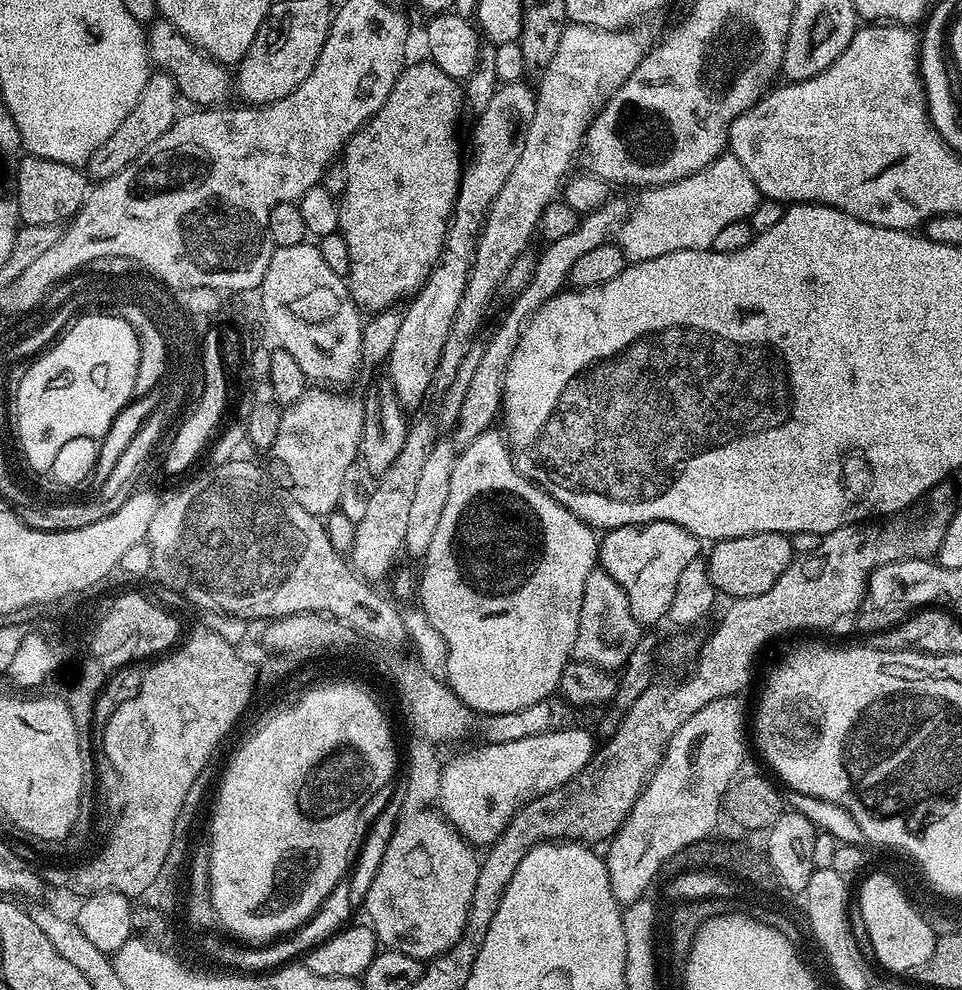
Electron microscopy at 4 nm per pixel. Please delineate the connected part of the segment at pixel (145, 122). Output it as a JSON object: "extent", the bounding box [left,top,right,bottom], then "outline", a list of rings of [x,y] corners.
{"extent":[87,70,178,181],"outline":[[[159,70],[153,71],[138,102],[134,102],[134,110],[130,110],[130,114],[122,118],[122,126],[118,126],[118,130],[114,130],[114,134],[110,134],[110,138],[106,138],[106,142],[102,142],[102,146],[88,160],[87,175],[97,181],[110,178],[118,174],[118,170],[130,166],[130,162],[134,162],[134,158],[138,158],[142,150],[154,146],[154,142],[158,142],[158,138],[162,138],[162,134],[166,134],[166,130],[170,130],[170,126],[178,118],[176,100],[178,101],[178,91],[174,78]]]}

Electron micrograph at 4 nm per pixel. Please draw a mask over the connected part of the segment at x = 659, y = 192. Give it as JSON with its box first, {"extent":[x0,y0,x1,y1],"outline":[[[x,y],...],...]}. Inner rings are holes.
{"extent":[618,154,762,261],"outline":[[[731,154],[719,156],[702,170],[690,174],[673,184],[661,184],[659,188],[645,188],[631,205],[630,211],[619,225],[618,243],[629,261],[649,260],[658,258],[662,254],[670,254],[678,250],[708,250],[711,249],[715,236],[730,222],[748,220],[752,212],[760,205],[762,199],[758,186],[754,186],[754,178],[746,174],[746,166],[738,162],[738,158]]]}

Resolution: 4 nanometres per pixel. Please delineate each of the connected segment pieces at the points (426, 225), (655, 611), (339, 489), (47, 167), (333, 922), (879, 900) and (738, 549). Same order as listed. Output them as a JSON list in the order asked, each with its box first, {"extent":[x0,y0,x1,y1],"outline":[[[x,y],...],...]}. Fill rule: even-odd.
[{"extent":[340,62,462,314],"outline":[[[431,62],[425,64],[409,63],[401,71],[399,78],[394,82],[392,92],[386,98],[382,110],[374,114],[357,132],[348,140],[347,147],[342,153],[342,167],[346,186],[340,201],[340,230],[341,236],[346,238],[346,247],[350,249],[350,270],[346,277],[348,292],[352,300],[361,309],[369,313],[377,314],[384,309],[399,305],[399,300],[407,301],[420,291],[420,287],[426,282],[426,278],[432,273],[432,268],[440,259],[440,251],[444,248],[444,235],[448,232],[448,222],[452,218],[452,208],[456,204],[456,195],[460,189],[460,174],[462,171],[462,152],[460,156],[460,144],[456,141],[456,123],[460,120],[460,108],[462,109],[461,85]]]},{"extent":[598,520,701,626],"outline":[[[651,520],[649,524],[623,524],[603,533],[598,544],[598,564],[626,594],[630,614],[642,626],[663,621],[670,610],[678,574],[686,562],[701,555],[701,541],[682,526],[665,520]]]},{"extent":[266,386,364,518],"outline":[[[312,386],[304,391],[298,402],[287,405],[282,411],[281,421],[278,422],[277,437],[266,452],[266,472],[271,483],[282,490],[283,495],[291,503],[302,506],[302,510],[321,518],[335,513],[341,507],[339,504],[340,495],[344,492],[344,479],[347,478],[352,463],[357,463],[364,425],[363,399],[339,396],[336,392],[339,391]]]},{"extent":[14,155,90,226],"outline":[[[25,155],[19,163],[15,165],[17,168],[14,199],[24,224],[30,226],[63,225],[71,221],[72,217],[84,207],[84,201],[87,200],[90,191],[90,180],[77,165],[54,162],[50,158],[30,155]]]},{"extent":[199,879,352,973],"outline":[[[347,879],[340,880],[334,890],[323,900],[322,906],[315,915],[286,937],[271,941],[266,945],[241,946],[233,941],[230,941],[231,943],[224,941],[226,938],[221,931],[211,930],[199,935],[200,946],[205,950],[208,957],[224,965],[221,966],[224,968],[245,968],[249,973],[261,973],[287,965],[289,962],[295,961],[298,954],[305,955],[322,942],[336,935],[351,921],[349,918],[352,912],[350,900],[352,890],[348,883]]]},{"extent":[858,879,938,973],"outline":[[[861,879],[858,886],[860,887],[858,903],[862,918],[866,922],[866,932],[873,946],[875,963],[880,963],[888,972],[915,973],[928,961],[936,945],[938,936],[937,933],[932,933],[933,925],[914,908],[905,895],[900,895],[897,888],[892,888],[888,880]]]},{"extent":[706,532,794,598],"outline":[[[752,532],[749,536],[739,536],[729,540],[718,540],[711,545],[712,553],[706,556],[710,582],[716,588],[717,593],[728,595],[728,598],[753,596],[754,594],[766,594],[782,578],[794,559],[789,537],[783,532]]]}]

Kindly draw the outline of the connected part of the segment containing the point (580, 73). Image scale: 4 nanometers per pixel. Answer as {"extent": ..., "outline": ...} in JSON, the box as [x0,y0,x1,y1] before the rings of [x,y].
{"extent":[434,23,650,393],"outline":[[[569,23],[554,56],[542,69],[544,78],[540,88],[535,89],[536,113],[524,135],[522,154],[518,154],[518,162],[514,170],[510,170],[506,186],[498,190],[492,207],[484,217],[484,227],[480,230],[476,253],[472,256],[472,268],[468,271],[466,290],[462,294],[462,302],[458,302],[458,314],[454,314],[446,344],[442,346],[434,381],[437,393],[444,392],[454,381],[458,366],[474,339],[472,331],[483,316],[484,307],[491,302],[496,290],[501,289],[510,266],[528,250],[532,235],[537,235],[542,210],[557,199],[564,174],[572,159],[575,156],[577,159],[593,116],[620,84],[634,74],[647,54],[650,41],[642,33],[632,31],[636,30],[611,32]]]}

